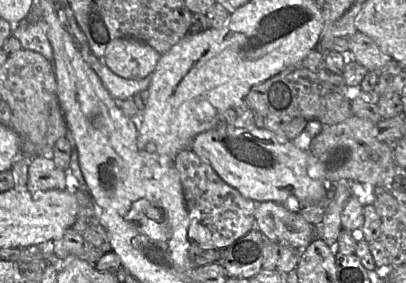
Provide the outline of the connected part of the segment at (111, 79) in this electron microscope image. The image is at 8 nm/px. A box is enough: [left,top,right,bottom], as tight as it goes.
[84,52,151,100]

